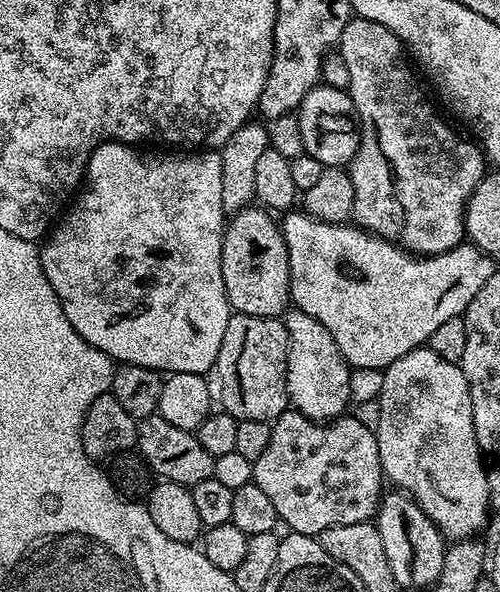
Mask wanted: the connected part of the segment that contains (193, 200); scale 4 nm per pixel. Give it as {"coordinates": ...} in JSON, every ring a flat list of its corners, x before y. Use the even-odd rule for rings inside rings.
{"coordinates":[[115,141,100,143,92,150,88,167,84,170,82,186,75,196,76,208,68,216,65,214,43,240,40,264,46,273,46,281,50,281,66,313,66,321,74,325,76,332,87,343,106,353,117,364,142,365,161,373,207,376,215,368,218,349,222,349,222,337,226,337,226,325,234,314,222,281,222,241,226,226,226,216,222,209,222,157,216,149,184,149,179,153,168,153,172,155,147,155,144,151,147,150]]}

